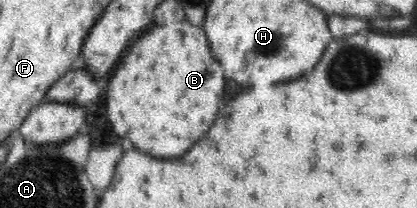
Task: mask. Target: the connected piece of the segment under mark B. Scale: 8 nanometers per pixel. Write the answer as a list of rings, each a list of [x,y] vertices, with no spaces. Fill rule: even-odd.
[[[187,21],[153,27],[121,57],[121,65],[115,73],[117,75],[110,75],[104,85],[103,100],[107,101],[107,119],[111,121],[117,135],[131,139],[137,149],[147,151],[153,157],[167,159],[183,155],[211,127],[219,111],[219,101],[225,95],[225,75],[209,51],[205,31]]]

